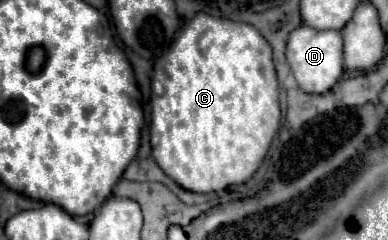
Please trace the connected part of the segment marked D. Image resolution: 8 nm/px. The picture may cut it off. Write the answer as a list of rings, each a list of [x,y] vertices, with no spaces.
[[[302,24],[288,38],[286,60],[298,86],[304,92],[310,92],[310,94],[328,92],[336,84],[336,80],[342,76],[342,36],[338,30],[320,32]]]

